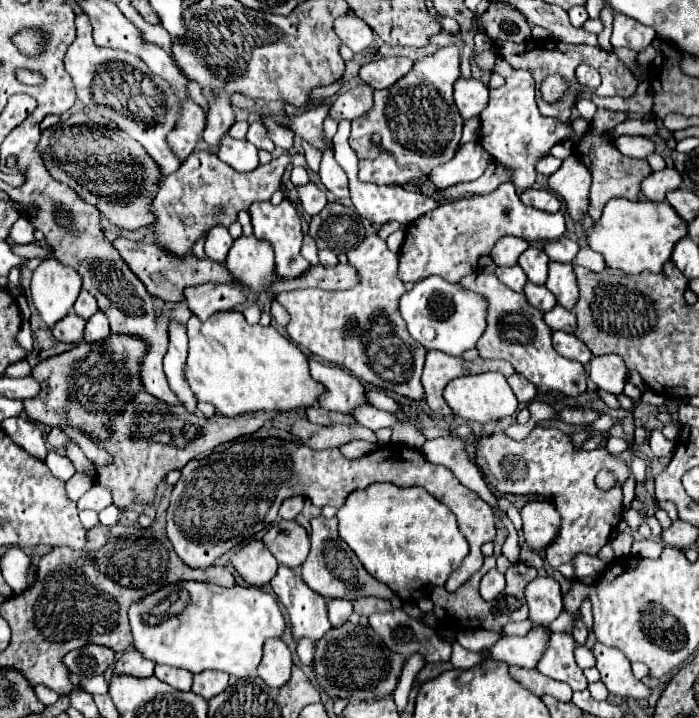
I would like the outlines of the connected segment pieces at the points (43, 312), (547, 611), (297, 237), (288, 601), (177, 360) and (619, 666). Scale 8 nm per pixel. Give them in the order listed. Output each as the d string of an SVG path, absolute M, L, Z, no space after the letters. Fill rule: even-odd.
M44 259L36 267L32 273L30 293L36 311L48 327L54 327L54 323L70 313L78 299L80 287L80 275L72 267L62 265L58 259Z
M536 577L526 587L526 601L530 609L530 621L536 625L548 625L562 613L560 585L552 577Z
M284 199L278 205L272 205L270 201L254 203L250 207L250 217L254 225L254 237L268 241L276 255L276 279L298 279L300 275L308 273L308 267L312 267L302 255L300 255L300 243L302 243L302 229L300 229L300 217L296 207Z
M280 565L276 577L270 581L270 585L272 585L272 591L276 593L278 601L288 611L288 617L290 617L290 623L292 623L290 631L292 631L294 641L310 639L310 641L316 643L316 639L322 639L322 635L332 627L330 621L328 621L328 605L326 605L326 599L322 595L316 595L312 589L306 587L306 583L300 577L300 571Z
M172 323L168 335L170 335L170 347L168 347L168 353L164 355L164 373L168 377L172 391L178 395L180 403L188 411L196 413L198 399L196 399L196 395L192 395L192 389L188 387L188 381L184 379L184 363L186 363L186 355L188 355L186 327Z
M596 643L594 655L596 655L596 669L600 671L602 683L608 687L610 693L634 701L644 701L652 693L648 685L634 679L630 671L630 661L624 655L620 655L618 649Z

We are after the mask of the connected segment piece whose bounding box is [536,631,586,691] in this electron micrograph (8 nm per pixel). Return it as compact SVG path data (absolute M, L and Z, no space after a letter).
M566 631L550 635L548 649L540 657L540 663L536 665L536 669L540 673L552 677L552 679L568 683L574 691L584 689L586 677L574 661L574 649L576 647L578 647L576 639Z

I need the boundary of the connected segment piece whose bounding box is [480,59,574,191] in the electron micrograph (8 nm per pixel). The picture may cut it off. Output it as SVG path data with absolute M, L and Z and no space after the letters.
M496 59L496 73L506 77L506 85L490 89L488 107L480 113L480 143L500 165L512 169L514 187L518 191L526 191L536 181L536 163L542 159L542 155L550 151L556 143L572 139L574 131L572 127L564 127L564 123L552 117L540 115L534 99L536 81L530 71L512 69L504 59Z

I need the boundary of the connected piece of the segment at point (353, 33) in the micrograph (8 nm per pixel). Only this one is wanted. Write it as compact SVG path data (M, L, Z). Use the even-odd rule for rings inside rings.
M356 15L338 17L334 23L334 31L342 39L342 43L348 45L354 53L364 51L374 39L372 29L364 21L360 21Z

